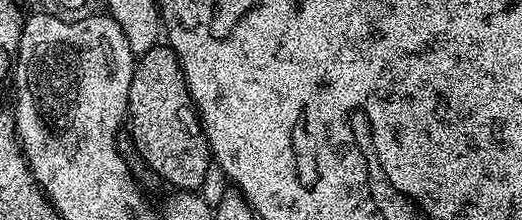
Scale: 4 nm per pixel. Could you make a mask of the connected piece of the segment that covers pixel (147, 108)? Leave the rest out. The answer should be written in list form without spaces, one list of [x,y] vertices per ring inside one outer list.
[[[166,43],[156,44],[153,50],[136,59],[127,116],[129,124],[131,120],[131,140],[140,158],[165,183],[172,184],[172,189],[199,190],[205,174],[213,166],[211,147],[207,144],[203,122],[191,100],[177,54]]]

